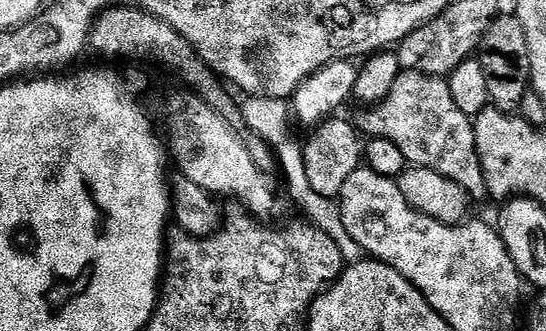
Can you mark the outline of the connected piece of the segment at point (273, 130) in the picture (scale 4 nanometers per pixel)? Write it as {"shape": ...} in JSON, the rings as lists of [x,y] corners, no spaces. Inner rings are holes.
{"shape":[[[248,96],[243,100],[245,102],[241,101],[239,103],[243,125],[248,125],[266,145],[272,146],[288,184],[286,194],[290,202],[290,197],[292,197],[293,204],[304,213],[301,215],[311,222],[313,226],[317,226],[319,230],[326,232],[326,236],[330,236],[330,240],[334,240],[334,244],[338,244],[338,252],[342,252],[345,263],[351,264],[365,261],[364,249],[358,244],[358,240],[354,240],[354,236],[350,236],[350,232],[346,232],[346,224],[342,224],[339,201],[322,196],[310,185],[310,179],[306,176],[304,142],[301,139],[296,139],[297,127],[294,125],[294,115],[289,103],[283,98],[254,98]]]}

